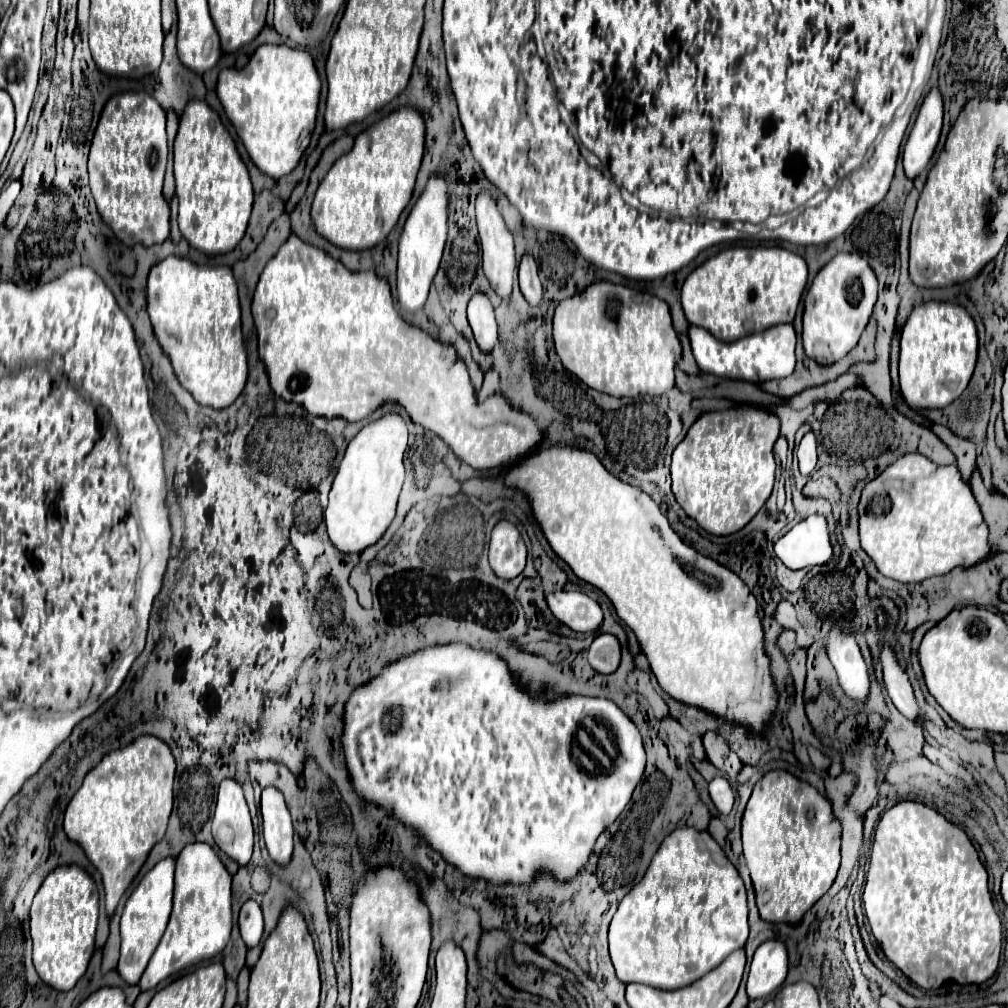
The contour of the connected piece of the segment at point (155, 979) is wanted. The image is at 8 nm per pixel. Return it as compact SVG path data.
M191 843L175 859L175 897L173 913L167 931L155 949L139 987L153 989L157 983L179 973L185 967L197 965L221 953L229 941L233 913L231 913L231 875L207 843Z

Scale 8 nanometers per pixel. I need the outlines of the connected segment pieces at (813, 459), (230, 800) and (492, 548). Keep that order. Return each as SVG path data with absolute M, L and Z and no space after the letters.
M813 431L805 433L805 437L801 439L799 449L797 449L797 459L799 459L801 475L809 475L815 469L815 463L817 463L817 441L815 441Z
M225 779L219 785L217 809L213 815L213 839L215 845L241 867L249 863L253 853L253 825L243 789L233 779Z
M499 521L491 533L489 543L489 565L501 579L515 579L525 569L527 549L515 525Z

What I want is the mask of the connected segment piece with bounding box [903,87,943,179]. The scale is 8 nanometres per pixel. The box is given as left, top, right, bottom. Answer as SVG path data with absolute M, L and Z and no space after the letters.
M933 87L919 107L917 119L903 147L903 167L909 179L915 179L931 161L933 151L939 143L941 125L943 125L943 99L939 89Z

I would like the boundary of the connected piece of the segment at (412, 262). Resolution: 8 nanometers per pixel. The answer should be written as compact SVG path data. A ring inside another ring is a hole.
M431 175L421 197L413 205L401 239L399 239L399 265L397 265L397 293L399 293L399 305L409 311L417 311L423 307L429 285L439 269L441 255L447 241L447 183L441 175Z

